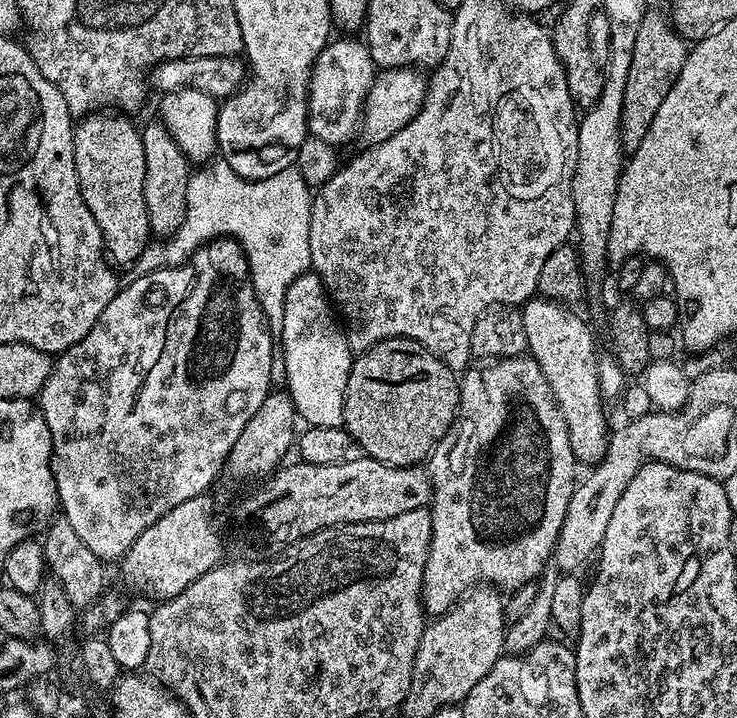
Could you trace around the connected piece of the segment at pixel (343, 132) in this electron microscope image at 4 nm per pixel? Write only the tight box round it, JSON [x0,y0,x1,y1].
[306,39,378,146]

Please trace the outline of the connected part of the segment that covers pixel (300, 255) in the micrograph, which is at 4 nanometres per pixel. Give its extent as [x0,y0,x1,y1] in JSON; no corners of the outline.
[130,158,313,322]

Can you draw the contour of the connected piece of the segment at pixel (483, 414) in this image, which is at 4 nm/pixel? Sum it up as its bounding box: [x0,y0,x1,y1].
[420,354,578,618]

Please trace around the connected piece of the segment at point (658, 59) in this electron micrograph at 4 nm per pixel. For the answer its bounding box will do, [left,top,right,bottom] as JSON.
[620,10,690,153]

